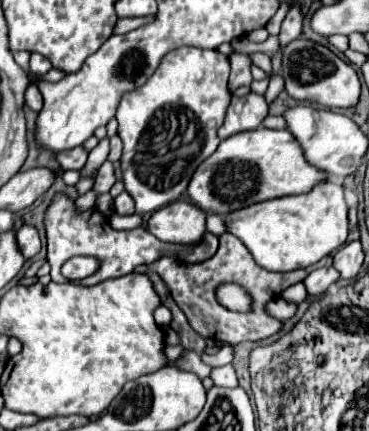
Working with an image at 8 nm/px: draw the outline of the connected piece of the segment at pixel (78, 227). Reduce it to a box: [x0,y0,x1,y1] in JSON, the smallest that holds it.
[43,193,219,285]

